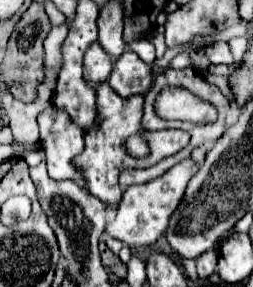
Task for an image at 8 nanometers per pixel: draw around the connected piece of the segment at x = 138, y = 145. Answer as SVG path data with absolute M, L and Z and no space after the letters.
M139 134L129 136L129 138L125 140L125 150L127 150L129 156L133 156L133 158L145 158L145 156L149 156L149 144L147 144L147 140L145 140L143 136L139 136Z

